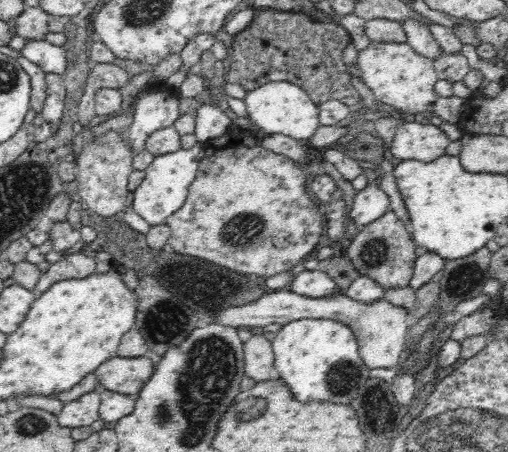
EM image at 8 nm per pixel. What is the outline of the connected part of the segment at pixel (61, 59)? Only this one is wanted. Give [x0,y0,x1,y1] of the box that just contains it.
[21,41,68,75]

